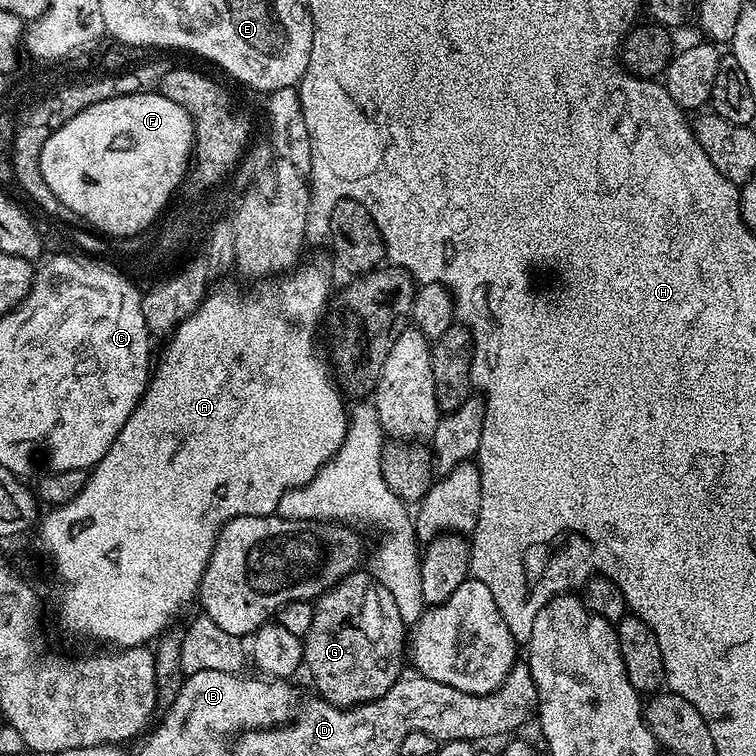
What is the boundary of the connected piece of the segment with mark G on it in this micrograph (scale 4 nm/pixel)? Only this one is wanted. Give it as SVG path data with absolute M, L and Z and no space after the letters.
M364 570L352 572L344 580L338 581L331 590L322 593L320 597L315 600L314 622L310 622L310 630L302 637L302 643L304 646L303 667L306 669L306 672L308 668L309 674L312 675L312 684L320 691L317 692L319 699L330 702L339 708L356 708L359 704L368 704L372 700L382 698L382 694L386 694L386 690L390 690L390 686L394 686L394 682L400 679L402 673L405 671L406 625L402 614L398 614L398 606L394 603L394 597L390 595L390 590L386 590L386 586L382 586L382 582L378 582L375 576Z

